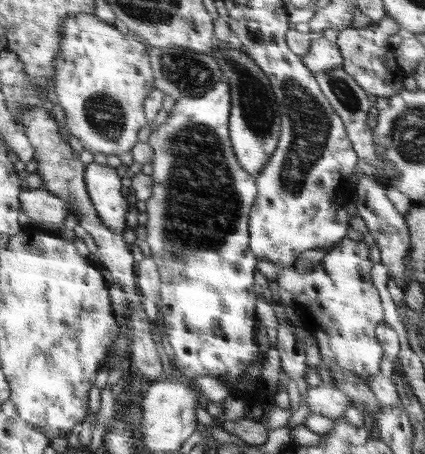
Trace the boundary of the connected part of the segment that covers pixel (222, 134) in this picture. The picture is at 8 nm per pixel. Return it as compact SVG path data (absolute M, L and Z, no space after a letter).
M223 78L214 85L213 89L204 93L201 97L182 97L176 100L165 123L160 126L154 125L148 139L148 144L153 150L153 159L150 161L151 167L153 167L153 173L150 175L153 178L153 186L151 186L151 198L145 203L147 205L147 224L144 226L147 230L146 241L149 243L153 261L157 264L159 271L160 301L158 304L163 312L163 321L167 326L165 327L167 341L172 345L175 352L174 365L176 369L190 378L211 376L221 379L228 386L236 387L237 380L239 378L244 380L246 371L252 366L253 359L261 353L259 353L259 349L253 341L253 335L255 335L253 333L255 331L255 301L257 301L255 291L253 291L253 273L255 273L257 259L249 251L249 231L247 231L249 211L251 211L251 205L257 198L257 185L256 178L247 170L244 170L239 163L231 145L229 119L232 100L227 80Z

